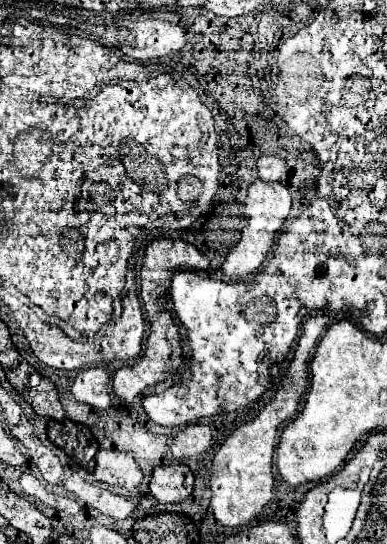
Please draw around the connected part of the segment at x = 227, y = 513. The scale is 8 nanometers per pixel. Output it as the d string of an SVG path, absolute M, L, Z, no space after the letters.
M286 376L282 382L282 388L260 410L260 414L254 420L250 420L248 426L242 424L238 430L234 430L216 452L210 468L210 488L212 488L214 516L222 526L228 526L228 528L248 526L252 520L258 518L262 508L270 502L272 488L274 488L272 454L276 446L276 432L284 422L292 418L298 406L298 400L306 392L306 386L308 386L308 376L306 378Z

